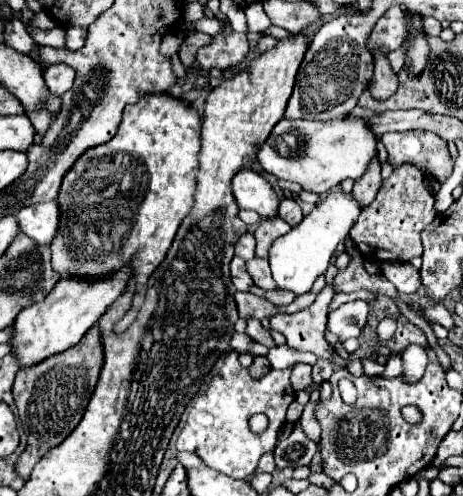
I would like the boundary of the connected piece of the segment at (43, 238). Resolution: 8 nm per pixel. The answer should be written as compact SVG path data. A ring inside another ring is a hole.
M41 202L17 212L19 230L39 244L49 244L59 228L59 212L55 202Z

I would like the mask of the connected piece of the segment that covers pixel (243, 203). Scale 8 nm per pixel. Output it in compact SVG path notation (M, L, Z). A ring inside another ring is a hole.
M239 170L231 180L235 202L243 210L255 210L259 216L273 218L279 210L279 198L269 182L253 170Z

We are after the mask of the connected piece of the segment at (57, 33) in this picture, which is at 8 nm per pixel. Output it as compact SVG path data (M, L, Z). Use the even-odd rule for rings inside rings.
M59 26L55 30L37 30L37 34L33 34L33 40L41 46L63 48L65 46L65 30Z

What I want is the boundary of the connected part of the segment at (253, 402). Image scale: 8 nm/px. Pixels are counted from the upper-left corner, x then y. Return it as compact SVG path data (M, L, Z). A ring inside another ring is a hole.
M231 350L225 356L223 366L211 378L207 390L195 398L187 422L177 438L177 450L189 450L207 466L233 478L249 478L255 472L259 458L275 448L277 432L285 424L285 412L295 400L295 394L289 382L291 368L271 370L265 378L253 380L249 370L239 364L237 356L239 352ZM259 412L269 418L269 426L265 432L255 434L249 428L249 418Z

